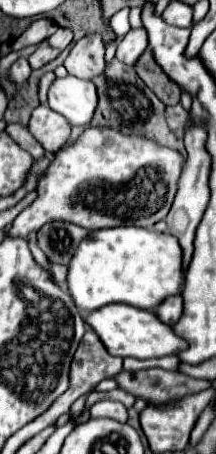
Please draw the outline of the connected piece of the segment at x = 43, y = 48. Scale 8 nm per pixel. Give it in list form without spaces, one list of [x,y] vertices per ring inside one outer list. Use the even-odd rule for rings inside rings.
[[[41,43],[41,45],[37,47],[37,51],[29,57],[29,65],[31,65],[33,69],[41,69],[41,67],[47,65],[49,61],[53,61],[59,53],[61,53],[59,49],[53,49],[53,47],[49,47],[47,43]]]

